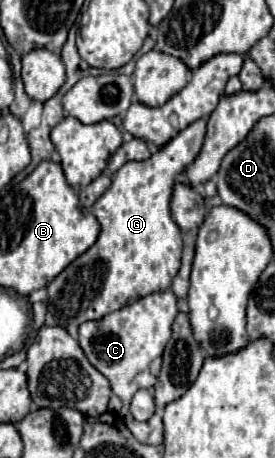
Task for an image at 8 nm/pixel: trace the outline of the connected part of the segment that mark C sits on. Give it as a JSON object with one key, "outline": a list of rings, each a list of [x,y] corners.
{"outline":[[[167,289],[163,293],[141,297],[135,303],[109,313],[101,321],[89,321],[79,327],[79,345],[85,351],[89,363],[93,363],[93,367],[109,379],[111,391],[123,399],[123,411],[119,411],[121,415],[129,411],[127,405],[135,391],[149,389],[157,383],[157,375],[161,371],[161,355],[165,343],[169,341],[173,319],[179,313],[177,305],[177,295]]]}

